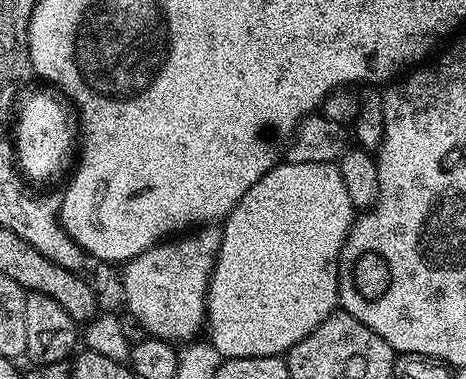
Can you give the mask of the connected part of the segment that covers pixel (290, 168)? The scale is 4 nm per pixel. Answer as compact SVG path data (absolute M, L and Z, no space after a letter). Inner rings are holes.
M285 160L266 171L222 221L220 250L208 279L206 337L221 358L278 357L287 354L310 331L337 312L340 299L338 262L352 229L354 210L339 164Z

